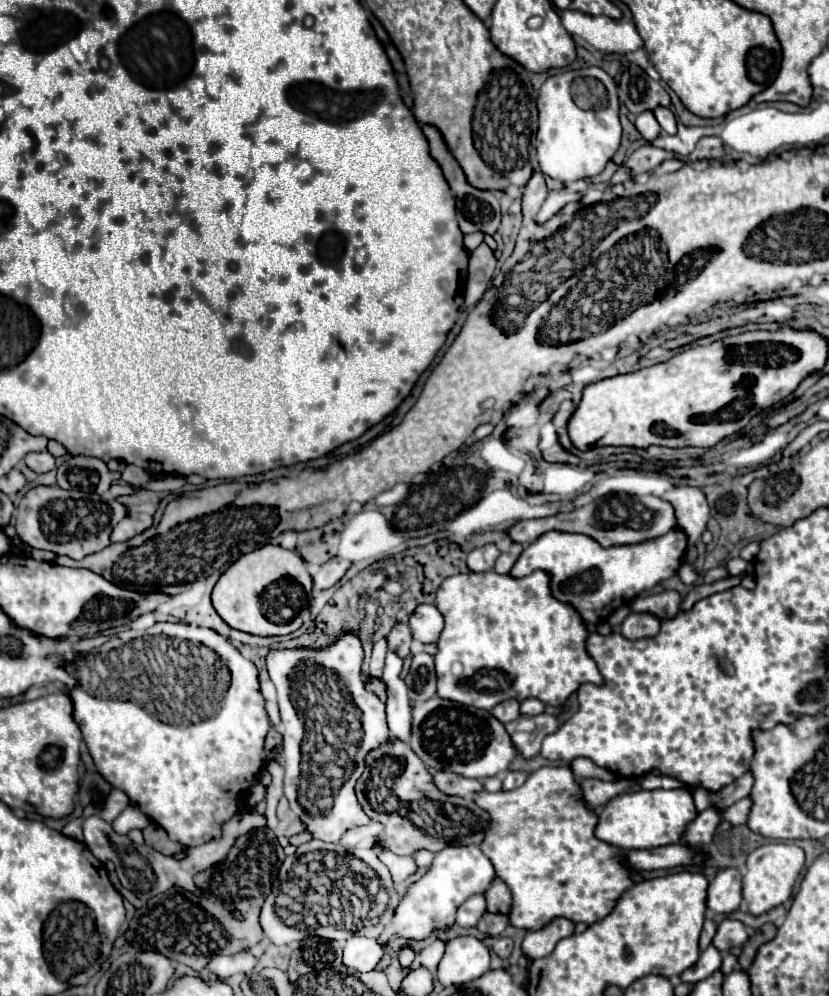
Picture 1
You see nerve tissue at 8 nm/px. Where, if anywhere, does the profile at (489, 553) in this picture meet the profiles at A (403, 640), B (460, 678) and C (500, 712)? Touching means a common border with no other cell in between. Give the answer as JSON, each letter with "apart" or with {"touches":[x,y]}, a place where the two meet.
{"A":"apart","B":{"touches":[480,571]},"C":"apart"}

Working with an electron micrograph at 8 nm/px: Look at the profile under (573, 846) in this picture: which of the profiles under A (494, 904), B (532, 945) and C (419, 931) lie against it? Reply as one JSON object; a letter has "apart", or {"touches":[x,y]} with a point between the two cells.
{"A":{"touches":[508,889]},"B":{"touches":[552,919]},"C":{"touches":[493,866]}}

